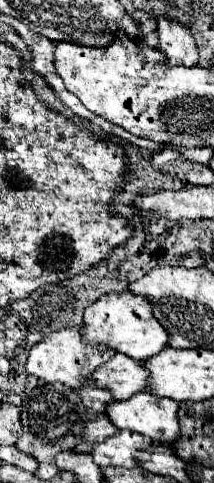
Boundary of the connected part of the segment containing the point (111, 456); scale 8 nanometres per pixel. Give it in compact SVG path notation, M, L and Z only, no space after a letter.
M128 429L118 431L114 437L108 437L108 441L94 443L92 445L92 459L96 465L122 465L122 467L138 467L134 461L134 453L150 447L150 437L142 437L140 433L130 433Z

